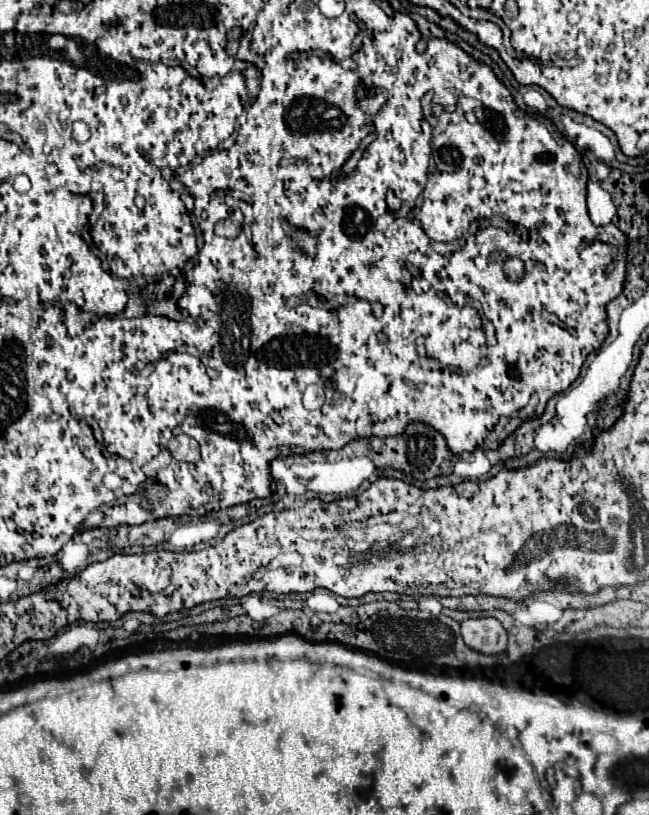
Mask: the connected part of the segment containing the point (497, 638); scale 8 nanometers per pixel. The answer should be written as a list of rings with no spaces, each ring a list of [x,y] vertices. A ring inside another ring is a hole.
[[[493,617],[463,621],[461,635],[465,645],[477,653],[499,655],[507,651],[507,633],[503,625]]]

